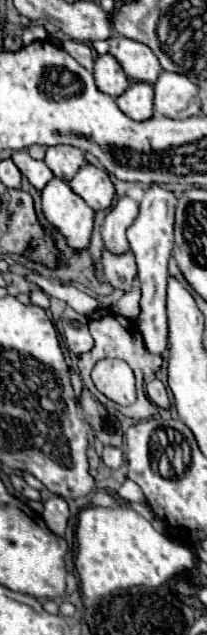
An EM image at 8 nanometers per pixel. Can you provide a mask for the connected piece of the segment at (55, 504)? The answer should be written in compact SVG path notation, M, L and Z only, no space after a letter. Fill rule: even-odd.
M53 496L49 498L45 504L45 510L43 510L43 520L45 524L59 536L63 536L65 528L67 528L67 520L69 520L69 508L67 508L67 502L61 498L61 496Z

